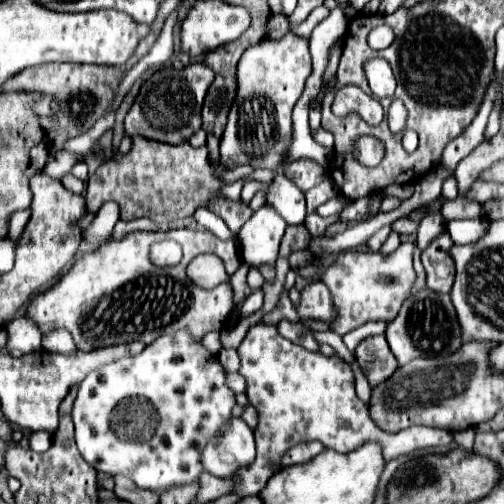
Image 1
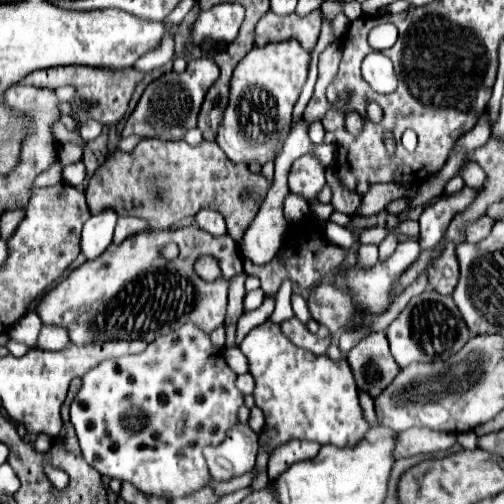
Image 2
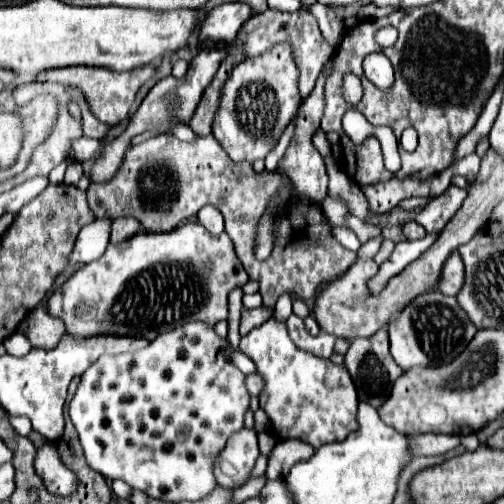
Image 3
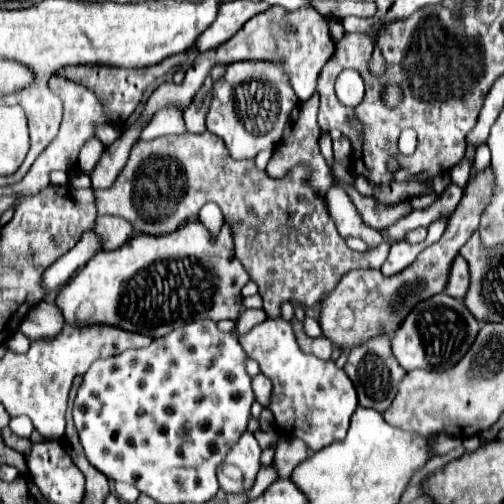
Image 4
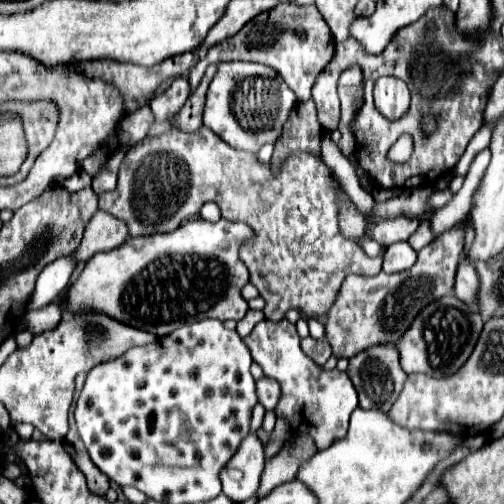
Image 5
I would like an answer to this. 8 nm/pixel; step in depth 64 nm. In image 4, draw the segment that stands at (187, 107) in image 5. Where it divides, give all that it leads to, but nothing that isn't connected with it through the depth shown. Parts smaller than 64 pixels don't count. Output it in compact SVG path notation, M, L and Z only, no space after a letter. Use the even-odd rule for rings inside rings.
M216 66L210 76L206 78L204 86L200 88L200 92L194 96L192 104L186 108L184 112L184 120L186 120L186 128L188 132L204 132L206 130L206 114L208 114L208 108L210 108L210 102L212 102L212 86L216 80L220 80L220 76L224 76L224 66Z

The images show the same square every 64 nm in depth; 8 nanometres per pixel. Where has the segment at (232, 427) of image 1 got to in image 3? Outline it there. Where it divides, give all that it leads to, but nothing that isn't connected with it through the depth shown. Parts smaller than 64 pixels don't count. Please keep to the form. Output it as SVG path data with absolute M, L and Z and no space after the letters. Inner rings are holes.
M242 428L240 432L234 432L220 456L216 456L214 460L216 482L222 488L230 490L242 486L248 480L258 456L260 452L256 432L252 428Z

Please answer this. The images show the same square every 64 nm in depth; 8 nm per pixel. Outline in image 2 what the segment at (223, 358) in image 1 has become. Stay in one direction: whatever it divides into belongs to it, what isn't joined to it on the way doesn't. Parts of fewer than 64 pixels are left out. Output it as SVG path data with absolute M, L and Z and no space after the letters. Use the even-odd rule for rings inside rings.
M228 346L228 348L224 348L224 358L226 358L226 362L230 364L230 368L232 368L236 374L240 374L240 372L248 372L246 358L244 358L244 354L242 354L236 346Z

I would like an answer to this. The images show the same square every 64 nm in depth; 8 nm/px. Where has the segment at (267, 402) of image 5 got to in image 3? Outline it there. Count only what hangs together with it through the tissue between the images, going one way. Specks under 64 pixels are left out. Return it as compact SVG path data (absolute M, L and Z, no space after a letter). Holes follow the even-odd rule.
M248 374L244 382L246 382L246 388L248 388L248 392L250 392L252 396L258 396L258 394L262 392L262 388L264 388L264 382L260 380L258 374Z

